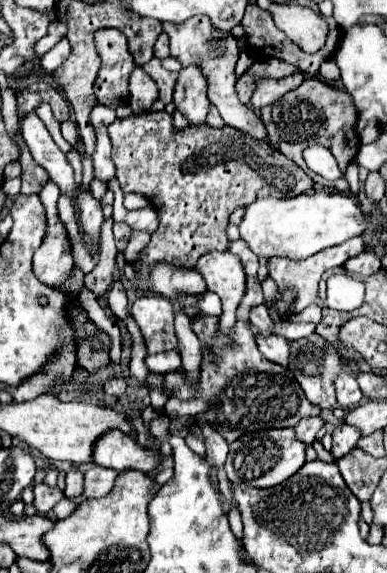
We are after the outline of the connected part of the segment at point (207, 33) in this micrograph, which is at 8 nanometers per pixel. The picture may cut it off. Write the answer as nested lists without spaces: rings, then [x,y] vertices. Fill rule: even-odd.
[[[193,16],[183,24],[163,22],[163,32],[169,36],[173,58],[181,60],[183,66],[189,66],[189,64],[201,66],[201,70],[205,72],[207,82],[209,82],[209,100],[211,100],[211,104],[217,106],[217,110],[219,110],[221,118],[225,120],[225,124],[249,134],[255,140],[267,142],[271,146],[263,120],[259,118],[259,114],[255,114],[253,108],[247,108],[245,104],[241,104],[239,98],[237,98],[237,92],[235,92],[235,82],[237,82],[235,62],[239,58],[237,40],[229,32],[213,30],[209,18],[205,18],[205,16]]]

